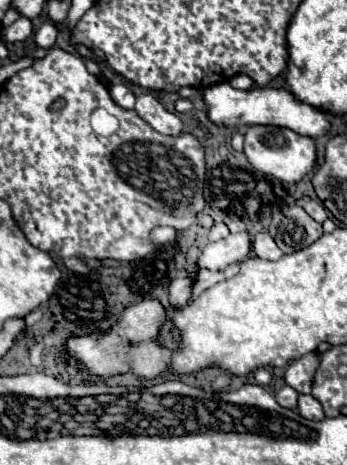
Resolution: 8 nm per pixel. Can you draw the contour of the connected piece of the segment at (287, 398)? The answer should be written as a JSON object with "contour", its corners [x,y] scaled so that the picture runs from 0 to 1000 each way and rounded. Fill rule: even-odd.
{"contour":[[[821,828],[816,837],[804,837],[804,845],[793,849],[793,858],[804,862],[804,871],[816,871],[827,880],[850,880],[856,875],[856,854],[862,854],[862,845],[844,832],[833,832],[833,828]]]}

